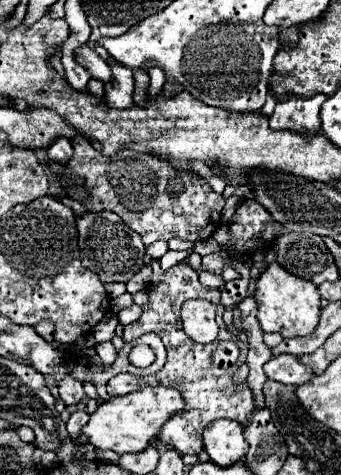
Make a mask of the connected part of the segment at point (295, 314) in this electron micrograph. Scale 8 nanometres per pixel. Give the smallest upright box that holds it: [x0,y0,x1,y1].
[256,263,320,337]

